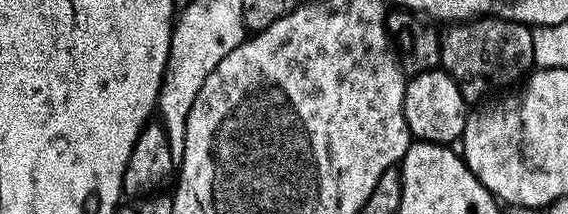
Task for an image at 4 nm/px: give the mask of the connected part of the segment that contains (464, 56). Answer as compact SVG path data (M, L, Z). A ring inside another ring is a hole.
M478 17L441 31L441 66L457 82L466 104L477 105L488 91L520 84L534 70L533 31L524 23L496 17Z

